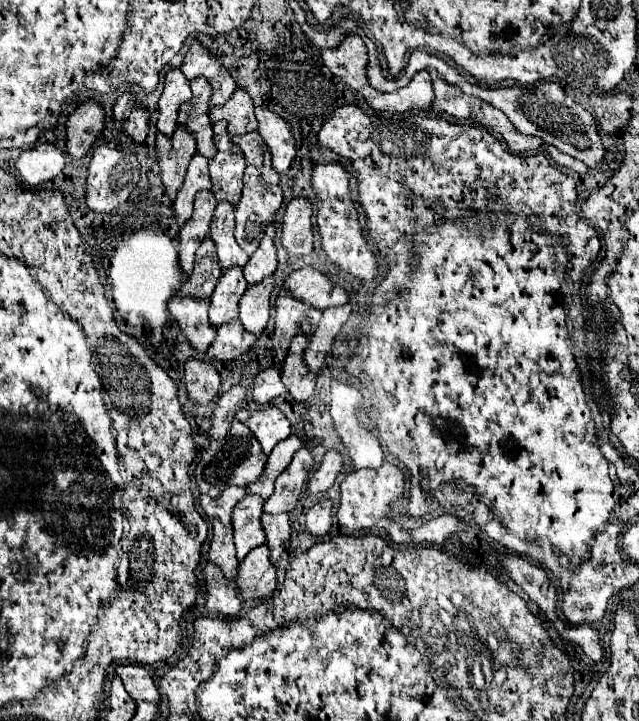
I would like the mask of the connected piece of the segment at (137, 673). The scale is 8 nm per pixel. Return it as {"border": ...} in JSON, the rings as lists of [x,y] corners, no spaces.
{"border":[[[119,665],[117,667],[117,677],[123,681],[127,693],[135,701],[151,701],[151,703],[161,701],[161,693],[157,691],[157,687],[153,683],[153,675],[145,667]]]}

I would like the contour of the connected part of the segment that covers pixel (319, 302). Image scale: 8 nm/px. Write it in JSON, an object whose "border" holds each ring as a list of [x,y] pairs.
{"border":[[[303,267],[303,269],[293,271],[287,277],[285,287],[289,287],[291,293],[299,301],[305,301],[319,309],[327,309],[333,305],[345,305],[349,301],[349,293],[337,283],[333,283],[331,279],[327,279],[315,267]]]}

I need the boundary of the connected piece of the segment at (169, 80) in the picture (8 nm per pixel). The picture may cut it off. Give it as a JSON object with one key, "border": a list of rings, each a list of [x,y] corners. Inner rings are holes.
{"border":[[[177,67],[169,69],[165,75],[165,87],[163,95],[159,99],[159,119],[157,119],[157,129],[165,133],[167,137],[173,135],[175,131],[175,119],[179,115],[179,107],[191,99],[191,87],[189,79],[179,71]]]}

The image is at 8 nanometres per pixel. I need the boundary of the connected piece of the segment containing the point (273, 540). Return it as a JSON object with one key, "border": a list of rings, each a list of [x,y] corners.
{"border":[[[263,515],[263,529],[267,535],[267,547],[271,549],[271,561],[277,563],[281,553],[287,551],[291,537],[291,521],[289,515]]]}

